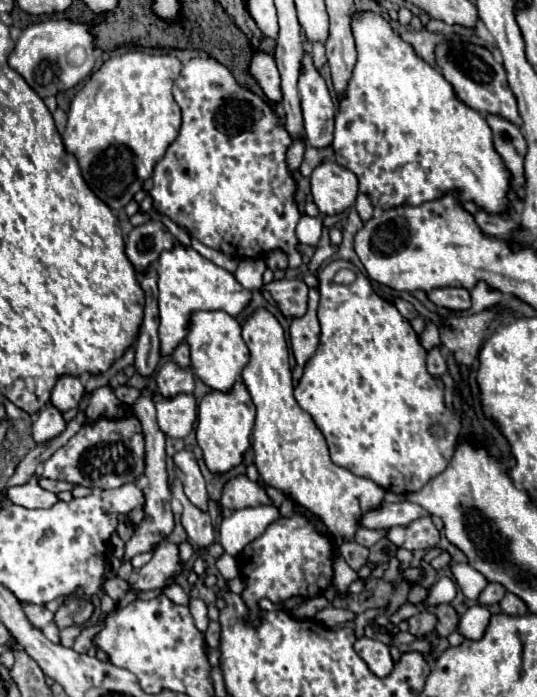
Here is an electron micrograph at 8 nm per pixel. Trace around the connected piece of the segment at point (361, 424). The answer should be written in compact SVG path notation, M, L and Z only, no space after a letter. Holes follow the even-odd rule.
M332 260L318 270L318 280L318 320L322 326L320 346L316 354L304 364L304 374L294 388L294 398L298 406L312 416L314 424L324 434L334 464L352 470L356 476L370 478L388 492L418 492L430 478L448 466L462 428L462 408L456 404L452 408L446 406L444 384L442 380L428 374L426 350L422 348L418 334L394 304L386 302L372 290L370 280L352 262ZM342 268L354 270L356 282L348 286L334 284L332 278ZM432 424L444 426L446 436L434 438L430 434Z

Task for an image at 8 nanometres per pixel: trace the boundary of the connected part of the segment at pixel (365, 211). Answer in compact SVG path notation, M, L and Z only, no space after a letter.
M358 194L358 200L355 202L355 209L358 210L358 214L360 214L360 218L362 218L364 222L372 218L372 214L374 214L374 206L372 206L368 194Z

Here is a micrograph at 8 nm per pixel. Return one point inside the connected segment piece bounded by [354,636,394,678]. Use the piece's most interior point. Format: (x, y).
(375, 654)

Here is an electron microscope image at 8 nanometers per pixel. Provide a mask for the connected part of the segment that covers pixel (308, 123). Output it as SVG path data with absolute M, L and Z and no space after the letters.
M304 50L300 68L302 72L298 78L298 92L302 100L304 136L310 146L322 150L332 144L336 108L324 78L312 64L312 56L308 50Z

